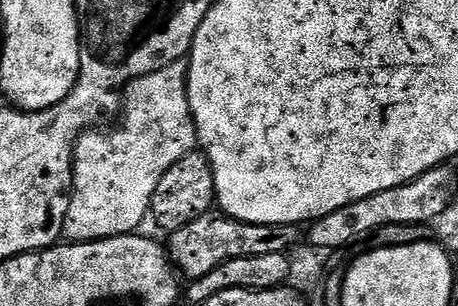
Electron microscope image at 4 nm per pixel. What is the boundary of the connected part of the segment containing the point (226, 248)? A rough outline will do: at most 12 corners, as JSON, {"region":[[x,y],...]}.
{"region":[[210,213],[168,236],[186,280],[239,257],[286,254],[300,226]]}

